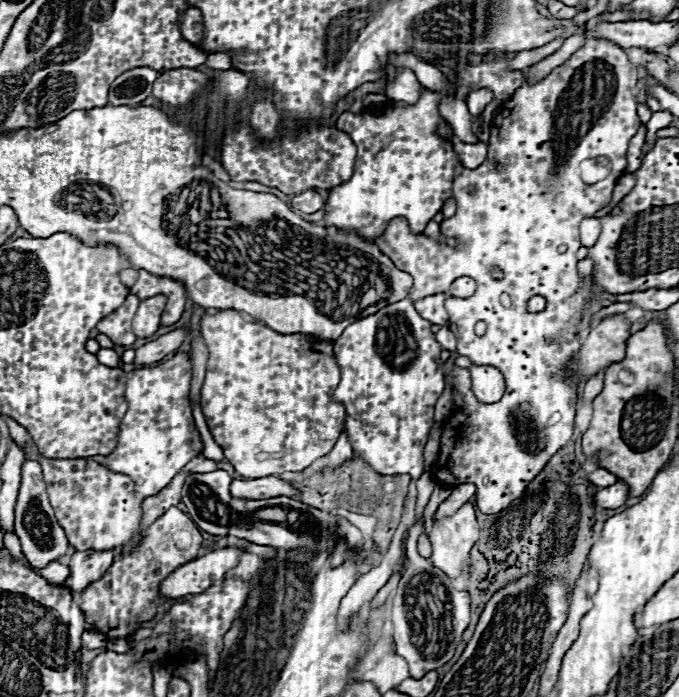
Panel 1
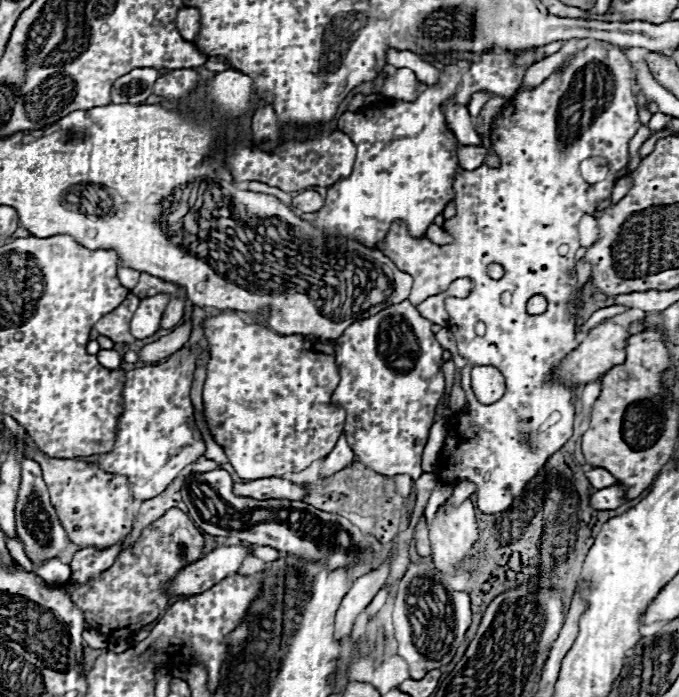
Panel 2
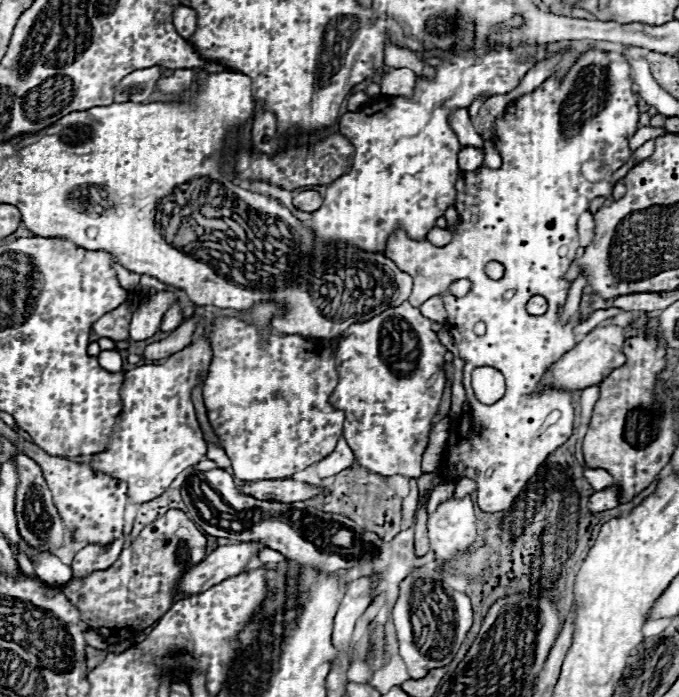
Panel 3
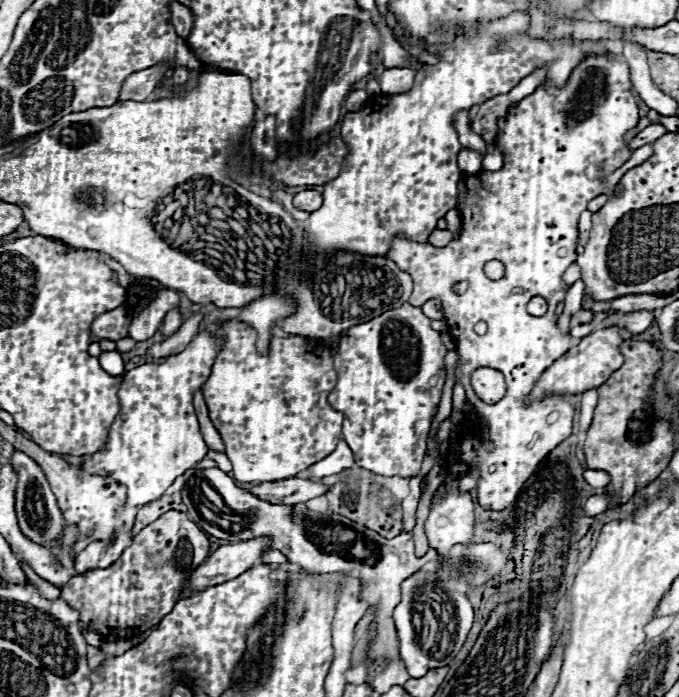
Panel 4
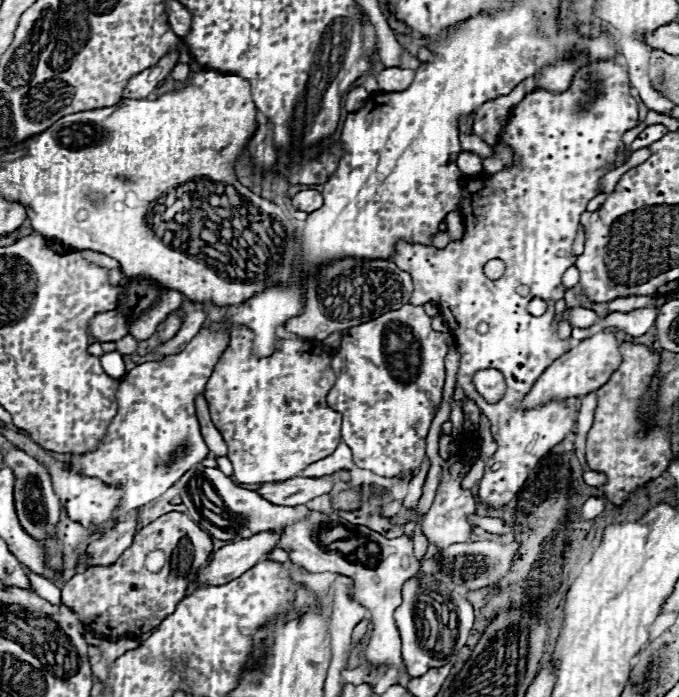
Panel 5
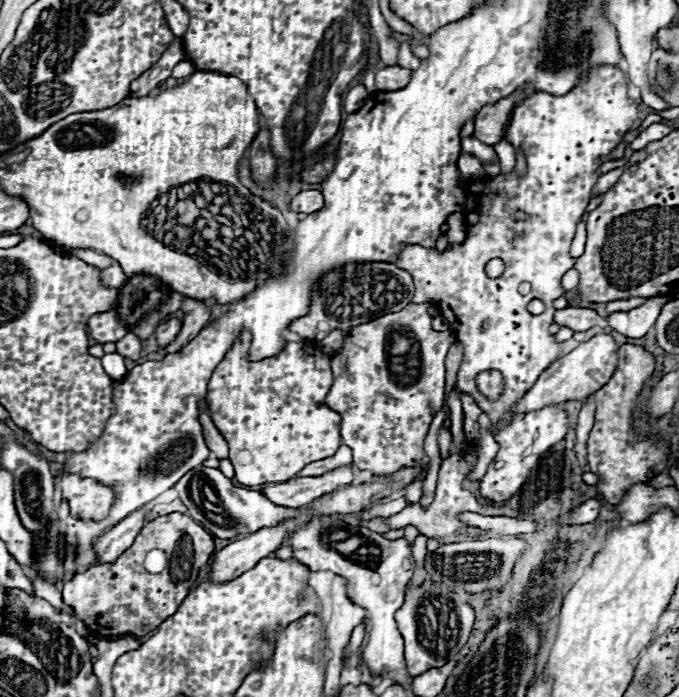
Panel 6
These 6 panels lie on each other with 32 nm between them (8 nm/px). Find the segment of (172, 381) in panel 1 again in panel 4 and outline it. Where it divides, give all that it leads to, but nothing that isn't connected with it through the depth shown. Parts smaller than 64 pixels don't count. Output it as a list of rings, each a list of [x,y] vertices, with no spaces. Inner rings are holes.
[[[202,330],[200,334],[194,336],[194,340],[186,346],[184,352],[166,356],[164,362],[148,362],[142,364],[130,372],[124,374],[122,386],[118,390],[118,400],[120,400],[120,414],[114,418],[110,426],[110,434],[106,440],[106,446],[100,448],[94,454],[82,456],[80,462],[76,462],[78,468],[84,468],[88,474],[94,476],[104,476],[108,474],[110,480],[116,480],[118,484],[126,486],[126,506],[144,506],[156,498],[160,498],[166,488],[188,468],[196,466],[200,460],[206,458],[208,446],[202,440],[202,434],[198,430],[194,406],[192,406],[192,396],[196,390],[202,390],[204,382],[208,380],[212,372],[212,364],[216,360],[216,354],[220,352],[224,340],[218,338],[216,334]]]

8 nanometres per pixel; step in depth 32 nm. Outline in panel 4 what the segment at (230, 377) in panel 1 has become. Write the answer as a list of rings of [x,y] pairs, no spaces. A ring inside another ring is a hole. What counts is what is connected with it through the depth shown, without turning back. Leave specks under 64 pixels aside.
[[[226,320],[220,324],[220,328],[216,330],[216,334],[220,334],[224,338],[224,346],[222,350],[218,352],[216,356],[216,362],[212,366],[212,374],[210,378],[206,380],[204,384],[204,400],[208,404],[208,410],[210,410],[210,420],[212,424],[216,426],[216,430],[220,432],[224,444],[226,444],[226,456],[230,458],[232,466],[234,466],[234,480],[238,482],[246,482],[246,484],[260,484],[260,482],[268,482],[268,480],[286,480],[286,478],[294,478],[298,472],[306,470],[310,464],[322,460],[324,456],[332,454],[336,444],[340,442],[342,438],[342,412],[336,412],[328,402],[326,402],[326,396],[332,392],[332,388],[336,386],[336,372],[334,372],[334,366],[332,366],[332,350],[322,342],[322,340],[306,340],[306,338],[300,338],[300,336],[290,336],[290,338],[272,338],[272,346],[270,346],[270,352],[266,356],[260,356],[256,352],[256,332],[242,324],[242,322],[234,322],[234,320]]]

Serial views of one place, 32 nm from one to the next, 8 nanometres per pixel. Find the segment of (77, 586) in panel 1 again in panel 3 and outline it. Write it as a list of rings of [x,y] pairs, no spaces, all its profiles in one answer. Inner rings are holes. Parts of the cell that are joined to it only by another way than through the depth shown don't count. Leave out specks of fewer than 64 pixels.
[[[124,534],[124,536],[120,536],[120,540],[114,540],[112,544],[106,544],[106,546],[102,546],[102,544],[88,544],[84,550],[80,550],[74,556],[74,562],[72,562],[74,578],[84,578],[90,572],[110,568],[118,560],[120,552],[128,544],[130,544],[130,534]]]

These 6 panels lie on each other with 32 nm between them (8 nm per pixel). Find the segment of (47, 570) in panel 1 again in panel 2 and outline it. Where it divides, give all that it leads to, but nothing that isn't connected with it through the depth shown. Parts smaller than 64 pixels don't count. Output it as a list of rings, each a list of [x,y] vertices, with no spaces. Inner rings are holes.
[[[58,558],[56,560],[44,560],[44,564],[36,566],[34,572],[50,586],[64,586],[70,580],[68,564],[62,564]]]

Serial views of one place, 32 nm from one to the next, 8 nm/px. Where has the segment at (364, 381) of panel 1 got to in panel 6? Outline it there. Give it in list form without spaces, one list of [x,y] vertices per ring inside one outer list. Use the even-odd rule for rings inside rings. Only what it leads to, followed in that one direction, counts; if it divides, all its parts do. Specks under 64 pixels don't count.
[[[408,304],[400,312],[386,314],[372,322],[354,326],[342,348],[332,356],[334,384],[326,396],[328,408],[342,416],[342,442],[354,452],[354,464],[360,470],[374,474],[394,474],[404,466],[416,466],[424,456],[424,438],[432,424],[432,418],[442,410],[446,394],[446,368],[444,358],[448,348],[456,342],[452,330],[432,330],[432,318],[428,316],[428,304]]]

